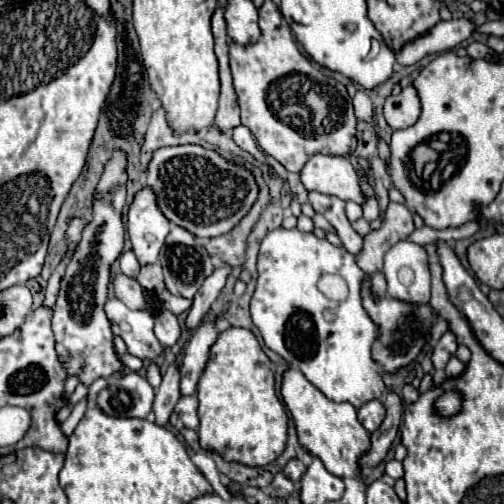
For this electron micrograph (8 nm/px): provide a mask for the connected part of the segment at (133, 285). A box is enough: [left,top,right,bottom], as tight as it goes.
[113,274,151,310]

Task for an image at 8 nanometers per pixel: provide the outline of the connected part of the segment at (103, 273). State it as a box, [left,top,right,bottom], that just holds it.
[51,152,125,386]

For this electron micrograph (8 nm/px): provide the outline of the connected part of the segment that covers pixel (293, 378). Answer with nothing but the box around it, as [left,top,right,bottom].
[281,368,371,478]

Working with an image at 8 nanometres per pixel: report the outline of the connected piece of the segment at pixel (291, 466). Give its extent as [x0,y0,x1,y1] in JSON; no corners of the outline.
[283,460,305,484]

